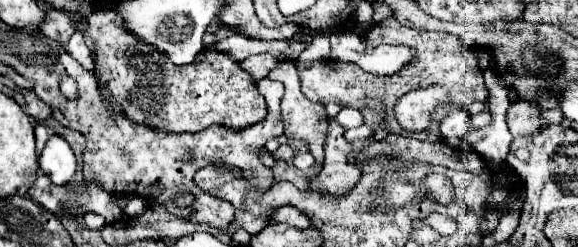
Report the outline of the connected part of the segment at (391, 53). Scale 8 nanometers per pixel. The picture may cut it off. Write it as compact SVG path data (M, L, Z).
M356 32L332 34L332 60L354 62L374 76L394 76L416 58L408 46L370 46Z

